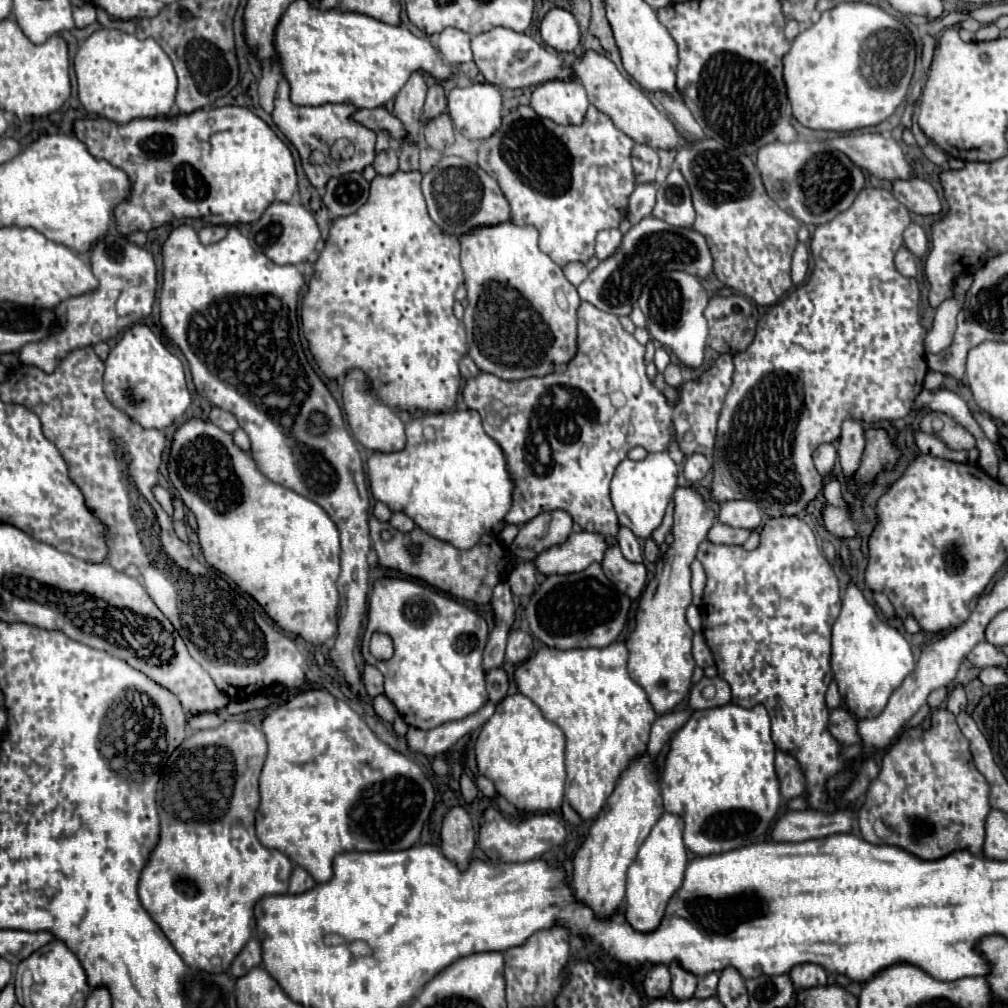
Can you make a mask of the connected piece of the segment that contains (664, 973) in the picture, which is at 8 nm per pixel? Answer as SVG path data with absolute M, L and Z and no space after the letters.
M664 964L652 966L652 970L644 978L644 992L648 998L664 998L670 992L672 976Z

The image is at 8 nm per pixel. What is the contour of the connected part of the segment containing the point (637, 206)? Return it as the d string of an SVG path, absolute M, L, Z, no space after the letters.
M638 184L630 196L626 218L632 224L638 224L642 218L648 218L652 214L654 204L656 204L656 184Z

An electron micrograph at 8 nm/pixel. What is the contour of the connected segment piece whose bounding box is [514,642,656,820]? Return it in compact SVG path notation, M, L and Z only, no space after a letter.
M612 642L606 648L574 648L574 650L550 650L540 648L514 672L514 682L520 694L528 696L542 714L558 724L566 736L566 800L584 818L594 820L604 808L608 796L616 788L616 780L622 776L634 760L644 756L650 726L656 718L652 704L648 704L646 692L628 674L628 650L622 642Z

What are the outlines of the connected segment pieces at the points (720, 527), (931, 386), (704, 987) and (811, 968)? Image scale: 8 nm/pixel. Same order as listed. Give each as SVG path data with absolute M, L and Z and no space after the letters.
M716 522L708 532L708 540L712 540L712 544L744 544L748 536L750 536L750 530L730 528L720 522Z
M930 370L930 372L926 374L924 388L926 388L926 390L930 390L930 392L932 392L932 390L938 390L938 388L942 388L942 380L944 380L944 374Z
M710 972L706 976L698 978L698 988L694 992L696 998L710 998L716 996L716 984L718 984L718 972Z
M798 964L796 968L790 970L790 978L796 986L800 988L814 988L814 986L824 986L828 976L826 970L820 968L818 964Z

